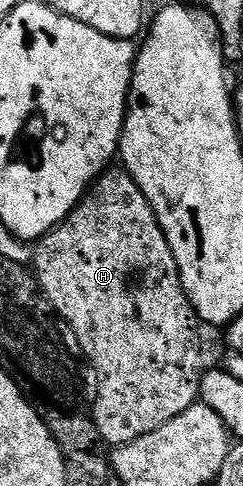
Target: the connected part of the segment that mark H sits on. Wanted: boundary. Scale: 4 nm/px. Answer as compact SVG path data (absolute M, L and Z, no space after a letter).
M115 168L104 173L91 186L87 196L80 201L79 206L71 212L70 217L63 222L58 231L50 234L42 242L41 248L43 250L40 253L38 250L33 257L33 272L50 308L60 318L63 316L67 320L67 325L71 328L72 335L79 340L84 355L91 360L92 367L99 372L99 398L96 399L95 405L93 401L93 416L97 431L103 436L104 442L111 447L128 445L133 443L133 439L141 439L141 435L149 435L149 431L157 431L157 427L165 427L165 423L177 419L177 415L181 415L190 405L196 404L199 397L199 379L205 369L203 357L199 354L199 337L195 334L195 325L197 326L195 309L189 303L183 290L177 259L173 259L173 251L165 239L163 228L159 225L159 220L149 203L149 199L145 199L141 187L137 187L134 179L122 168Z

